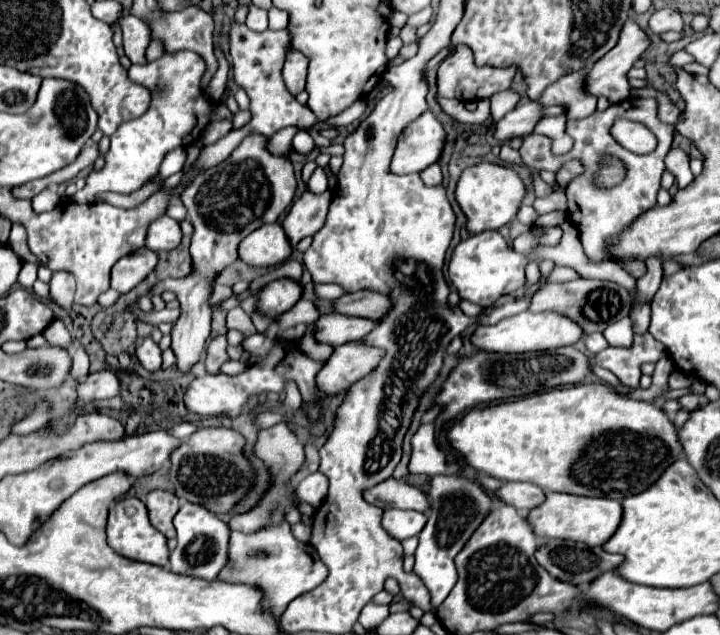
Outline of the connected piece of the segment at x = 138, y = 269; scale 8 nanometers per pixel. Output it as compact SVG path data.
M139 249L137 253L123 257L111 269L111 287L119 293L129 293L137 287L157 265L157 253L151 249Z

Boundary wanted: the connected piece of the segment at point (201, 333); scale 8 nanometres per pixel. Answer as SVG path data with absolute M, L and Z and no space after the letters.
M261 133L247 135L229 159L197 175L197 179L181 195L181 201L187 207L187 219L195 227L189 247L193 271L185 279L165 279L153 289L157 295L163 291L173 291L181 303L181 315L171 331L171 349L177 355L177 367L181 371L189 371L191 365L205 357L205 341L211 333L209 299L213 295L217 275L239 259L237 245L241 239L261 225L275 223L295 197L297 183L289 157L273 155L267 145L269 137Z

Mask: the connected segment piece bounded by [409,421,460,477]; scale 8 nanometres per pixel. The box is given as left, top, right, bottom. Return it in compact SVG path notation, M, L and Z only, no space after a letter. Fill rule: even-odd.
M423 423L419 431L413 435L413 455L409 463L411 473L425 473L425 475L455 475L460 467L457 463L449 464L445 453L435 445L435 425Z

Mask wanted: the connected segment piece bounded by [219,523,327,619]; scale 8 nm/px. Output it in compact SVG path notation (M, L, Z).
M289 523L279 525L277 529L263 529L261 533L245 535L239 531L231 533L229 541L229 565L221 571L221 581L229 581L235 585L253 585L263 591L265 609L279 619L283 609L301 593L307 593L321 585L327 577L325 563L317 557L317 551L309 543L299 543L291 535Z

